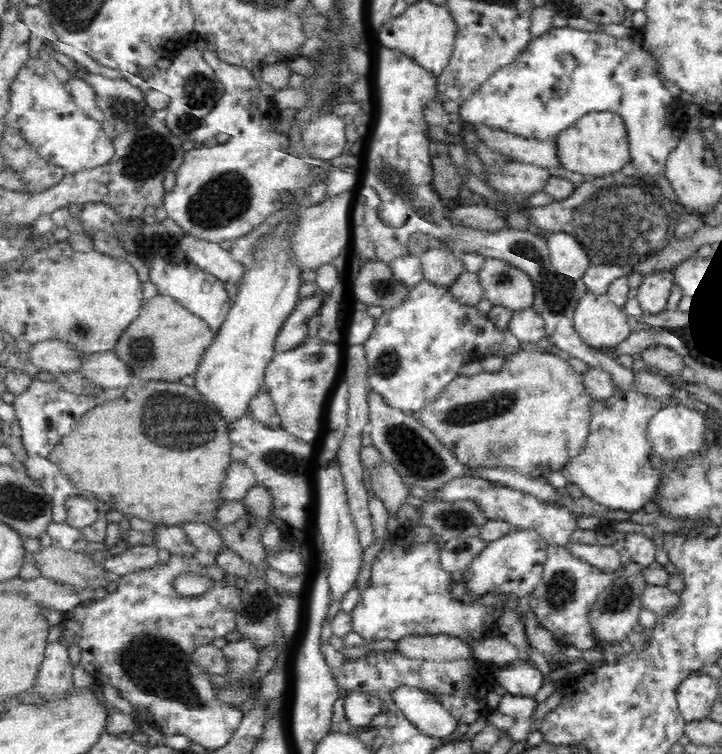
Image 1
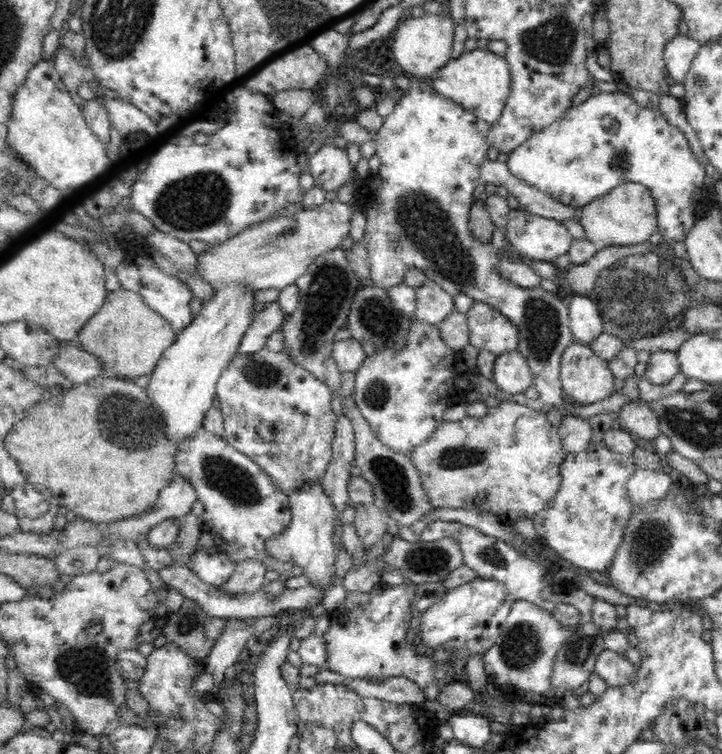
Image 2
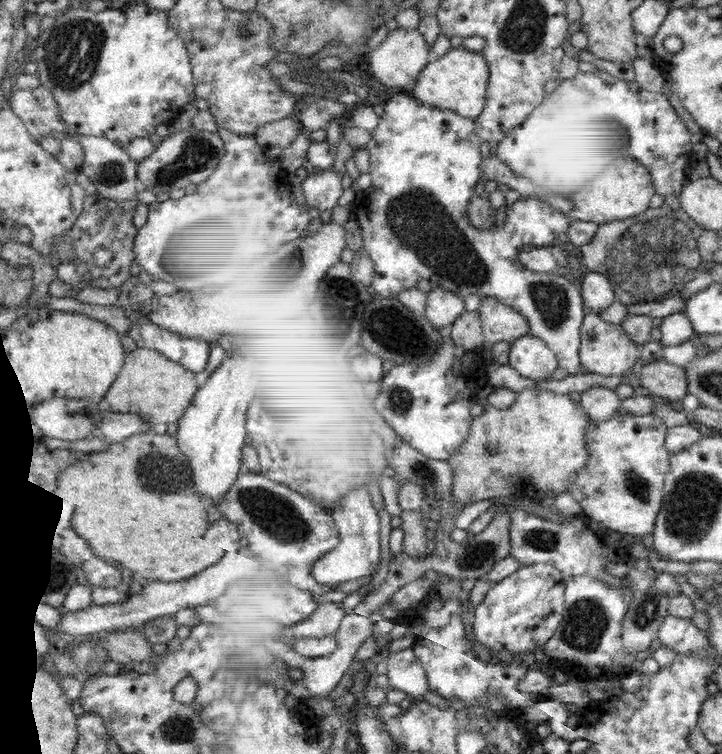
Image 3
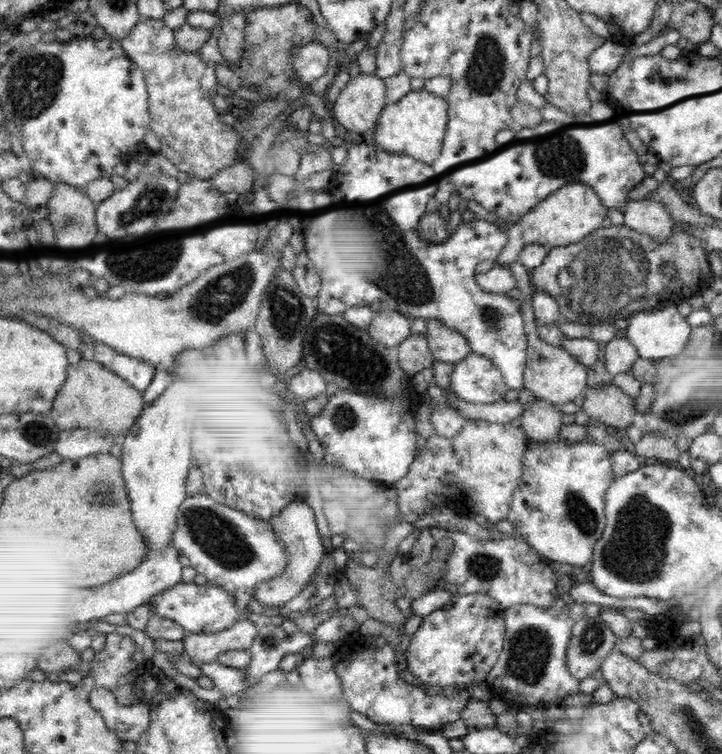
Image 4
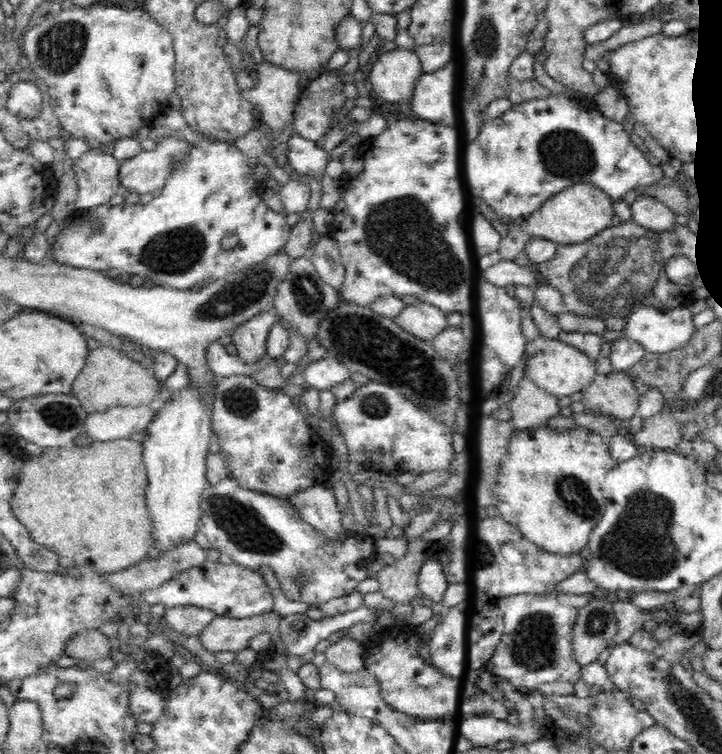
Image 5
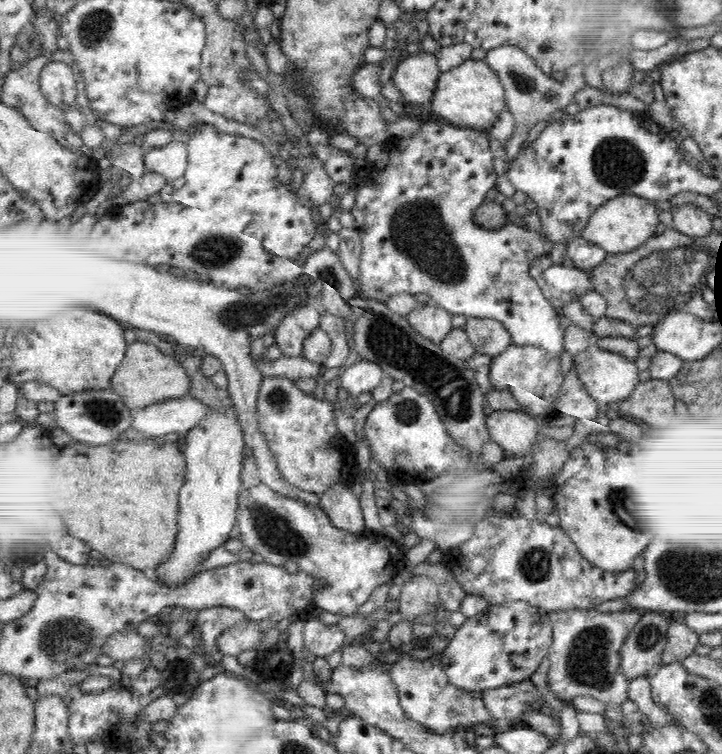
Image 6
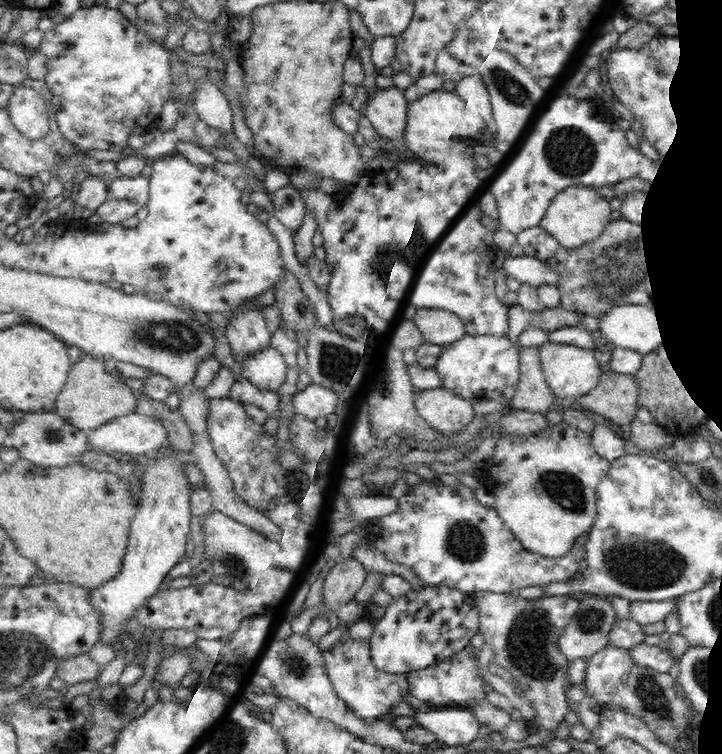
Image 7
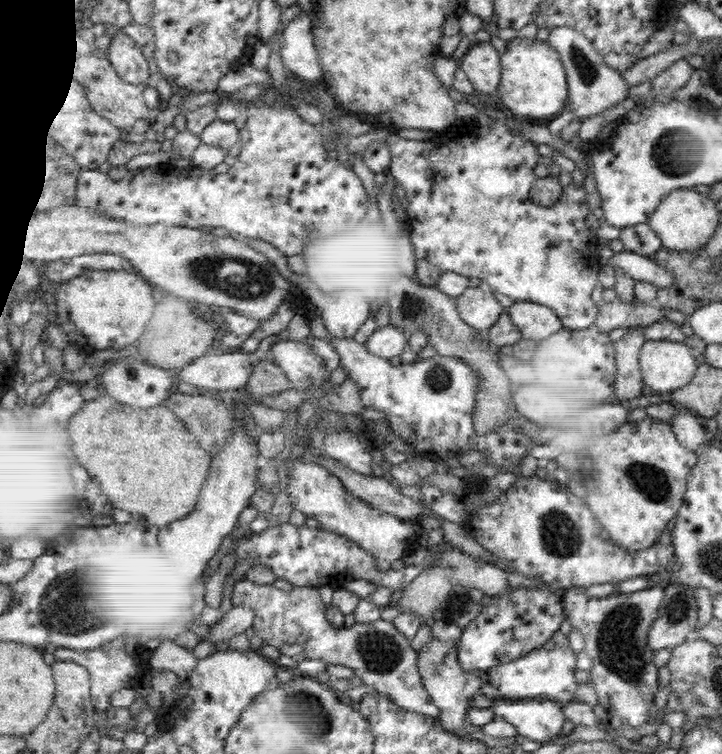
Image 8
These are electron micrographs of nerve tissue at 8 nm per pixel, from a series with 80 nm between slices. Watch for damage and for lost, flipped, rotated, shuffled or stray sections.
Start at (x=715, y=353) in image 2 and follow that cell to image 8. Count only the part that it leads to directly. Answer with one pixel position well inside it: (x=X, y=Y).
(x=721, y=323)

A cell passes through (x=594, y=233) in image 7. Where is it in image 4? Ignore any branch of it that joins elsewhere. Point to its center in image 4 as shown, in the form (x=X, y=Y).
(x=571, y=215)

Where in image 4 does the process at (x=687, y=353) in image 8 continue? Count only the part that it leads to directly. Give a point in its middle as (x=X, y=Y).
(x=552, y=373)

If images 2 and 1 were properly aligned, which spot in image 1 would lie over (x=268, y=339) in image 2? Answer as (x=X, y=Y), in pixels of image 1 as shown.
(x=311, y=323)

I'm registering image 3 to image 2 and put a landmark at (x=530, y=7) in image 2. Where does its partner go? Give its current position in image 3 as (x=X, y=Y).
(x=495, y=2)

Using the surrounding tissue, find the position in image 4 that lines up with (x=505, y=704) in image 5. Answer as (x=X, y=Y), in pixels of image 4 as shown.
(x=507, y=717)

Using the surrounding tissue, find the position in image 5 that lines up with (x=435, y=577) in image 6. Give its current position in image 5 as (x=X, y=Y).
(x=417, y=568)

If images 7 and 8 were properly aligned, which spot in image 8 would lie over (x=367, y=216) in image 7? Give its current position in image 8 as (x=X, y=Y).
(x=453, y=165)

